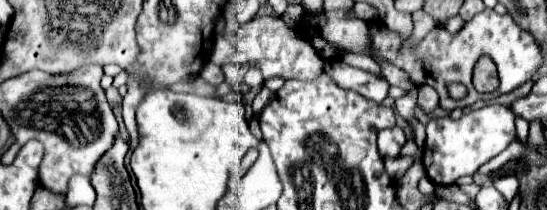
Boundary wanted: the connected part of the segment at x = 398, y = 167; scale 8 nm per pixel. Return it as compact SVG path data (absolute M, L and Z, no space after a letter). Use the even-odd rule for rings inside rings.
M398 156L398 158L386 160L386 172L388 172L388 176L392 176L394 182L398 182L410 166L412 166L412 158L408 158L408 156Z

